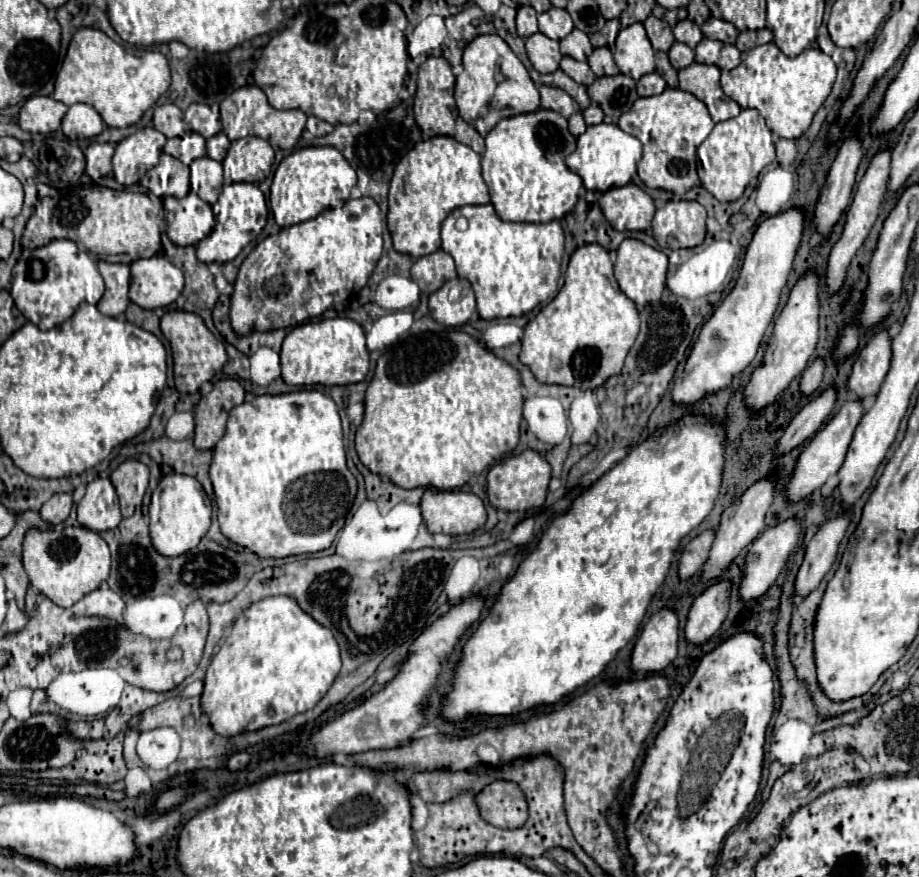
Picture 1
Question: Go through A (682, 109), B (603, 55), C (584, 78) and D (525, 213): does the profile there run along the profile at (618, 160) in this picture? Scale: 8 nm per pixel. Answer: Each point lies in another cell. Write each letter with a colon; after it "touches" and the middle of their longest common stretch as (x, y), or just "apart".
A: touches (635, 138)
B: apart
C: apart
D: touches (570, 168)

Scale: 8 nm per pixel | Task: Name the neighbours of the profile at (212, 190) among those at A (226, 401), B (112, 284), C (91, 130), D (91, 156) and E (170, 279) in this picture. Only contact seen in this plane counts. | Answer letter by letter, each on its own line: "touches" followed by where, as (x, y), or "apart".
A: apart
B: apart
C: apart
D: apart
E: apart

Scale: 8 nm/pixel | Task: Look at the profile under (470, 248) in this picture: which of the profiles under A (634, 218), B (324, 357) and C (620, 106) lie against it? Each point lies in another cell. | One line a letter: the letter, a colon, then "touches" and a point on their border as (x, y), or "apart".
A: apart
B: apart
C: apart

